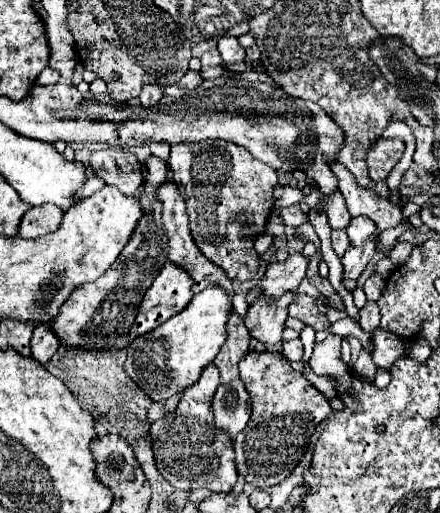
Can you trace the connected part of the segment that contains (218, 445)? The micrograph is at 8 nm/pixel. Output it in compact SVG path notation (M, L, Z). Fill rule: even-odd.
M209 364L197 384L185 390L179 406L165 414L161 420L153 422L151 438L153 438L153 454L157 460L157 468L161 476L171 482L171 486L179 490L195 490L209 488L213 492L229 492L237 480L233 442L225 432L213 428L211 416L211 396L219 386L219 370Z

